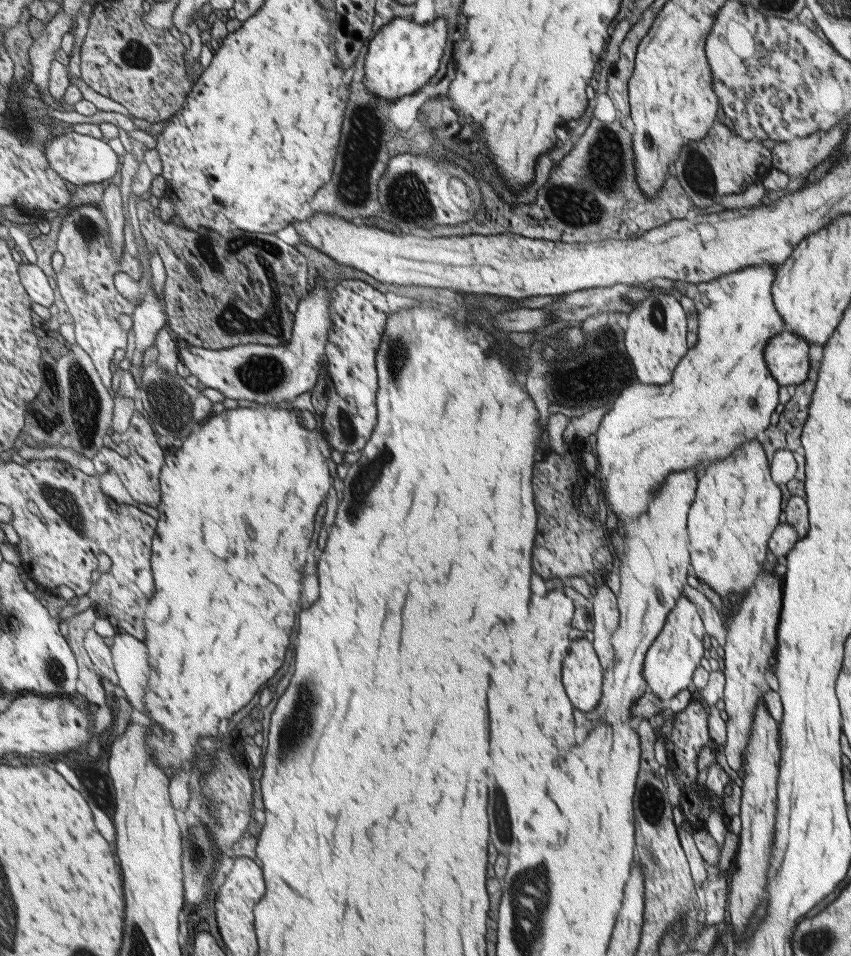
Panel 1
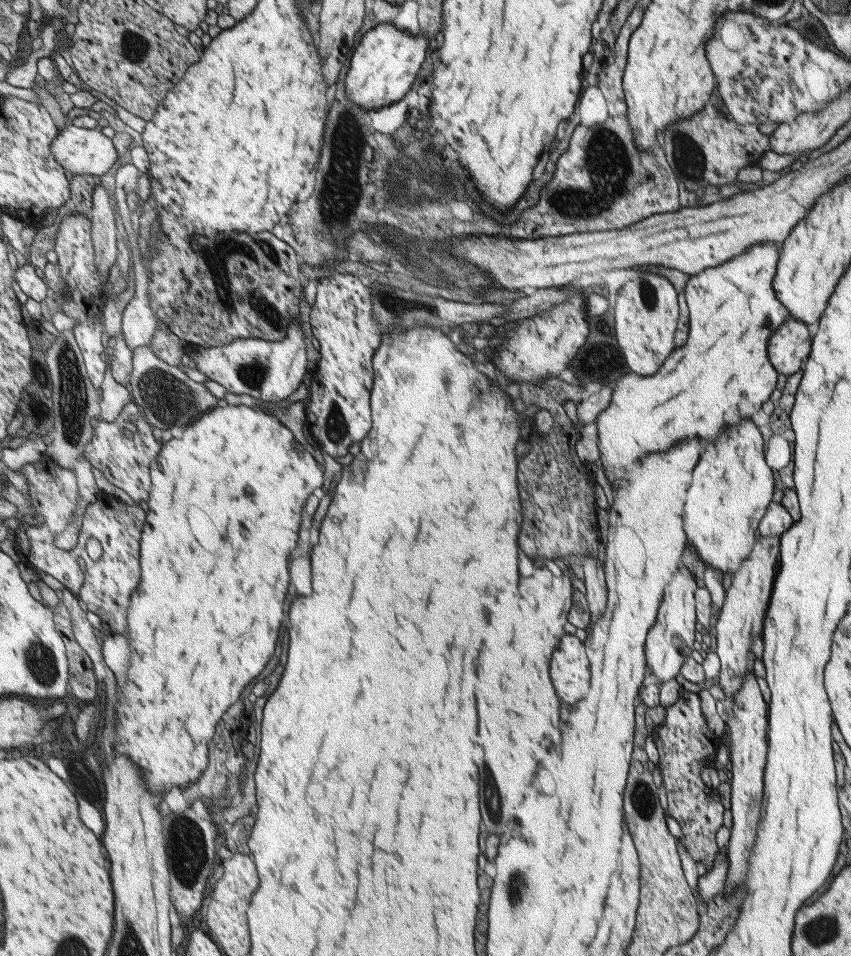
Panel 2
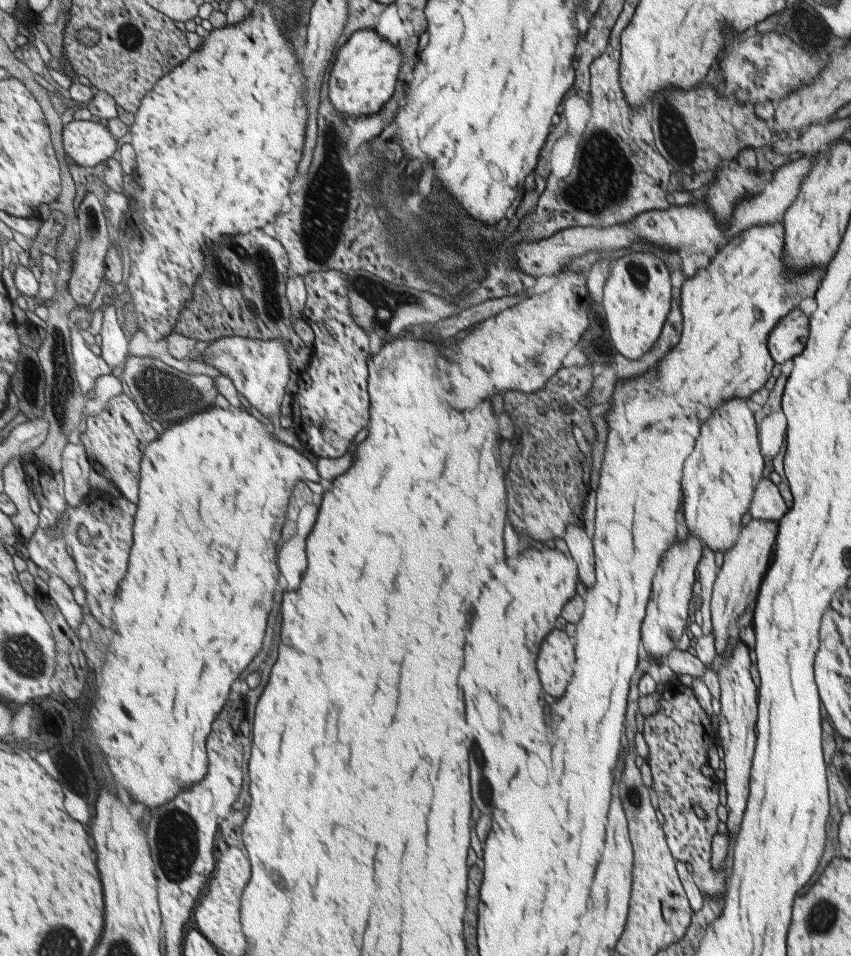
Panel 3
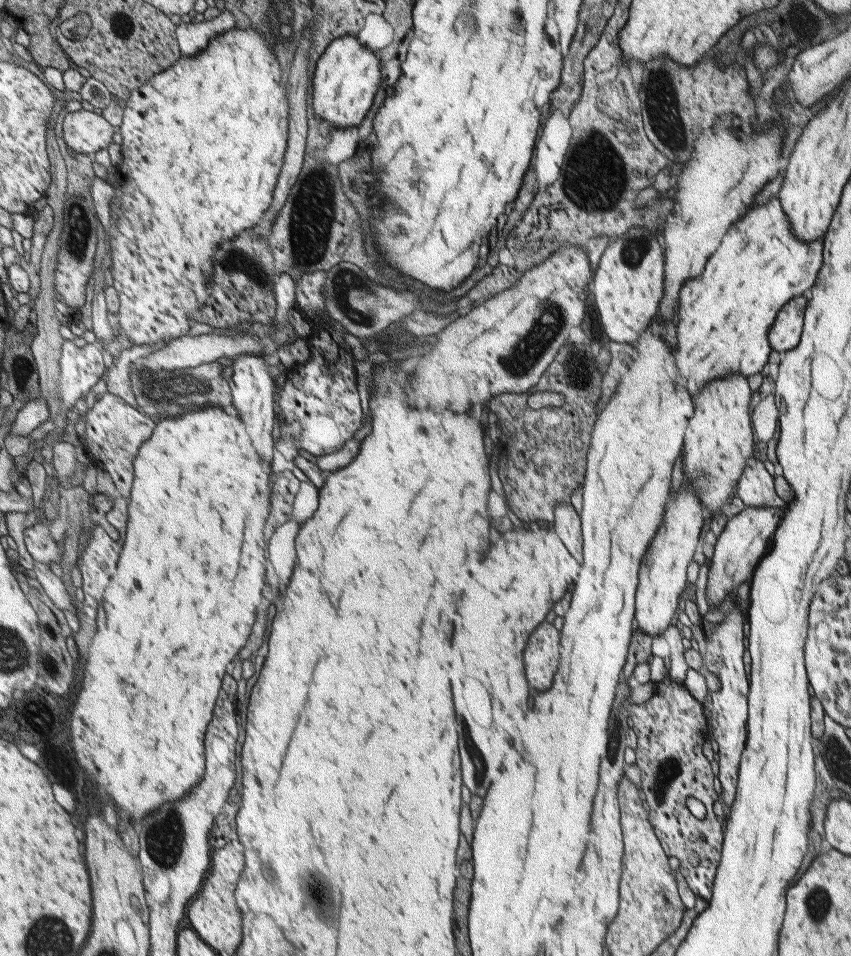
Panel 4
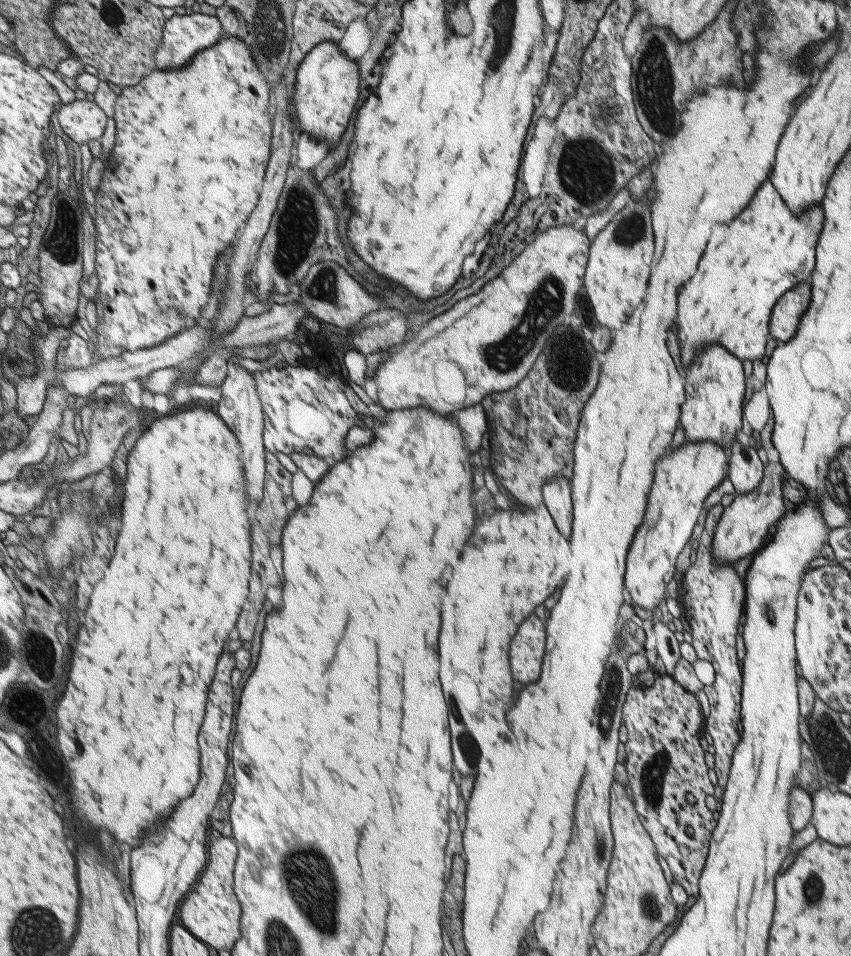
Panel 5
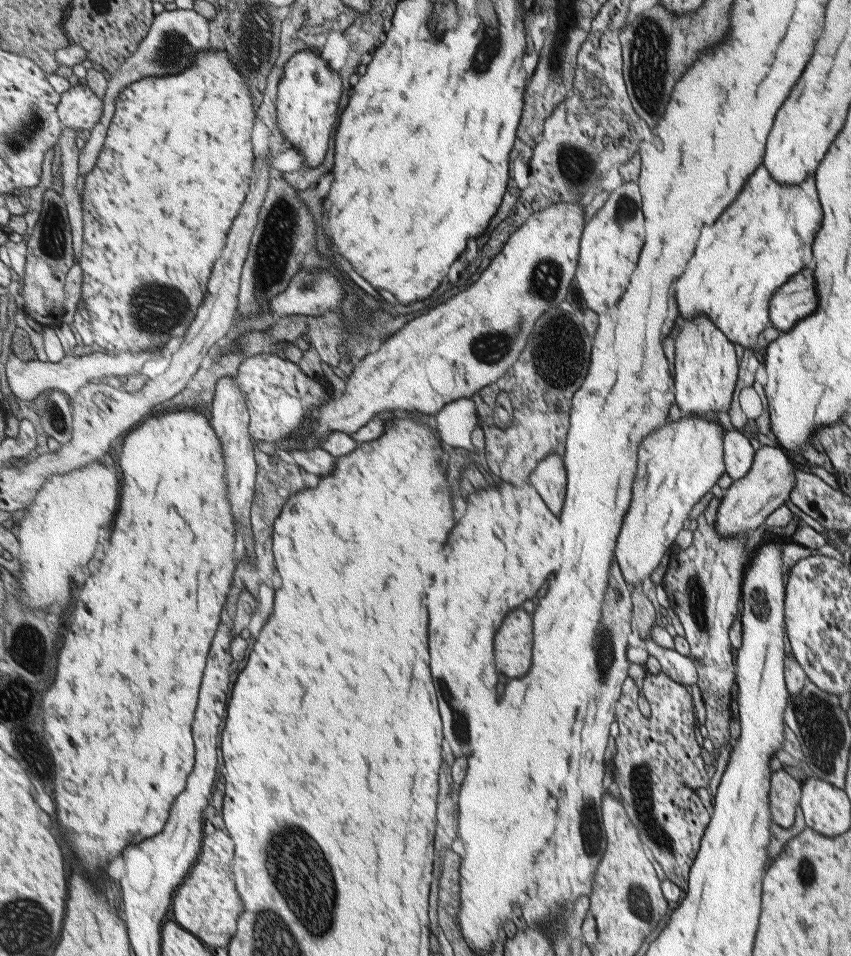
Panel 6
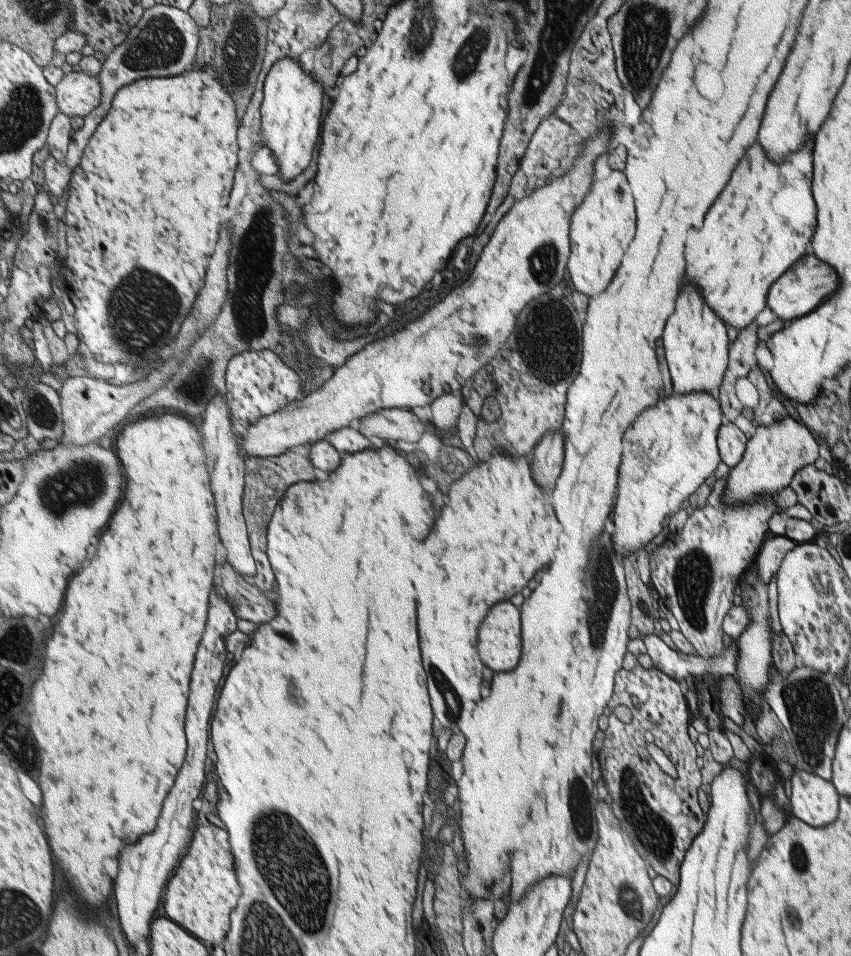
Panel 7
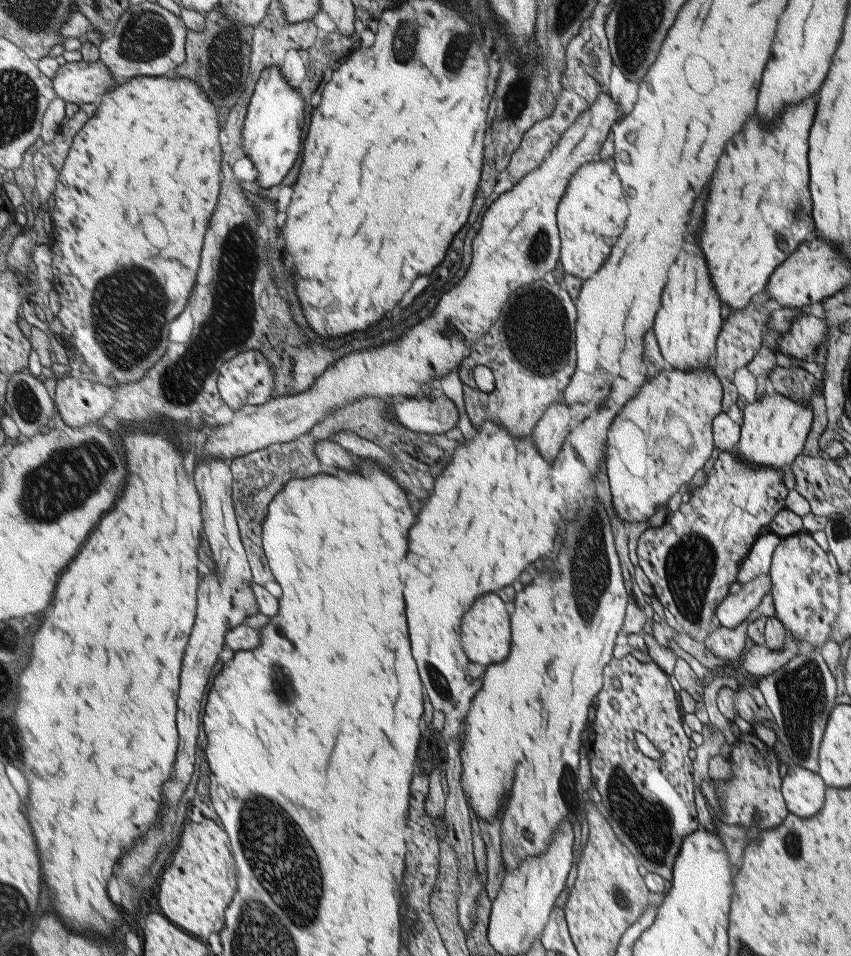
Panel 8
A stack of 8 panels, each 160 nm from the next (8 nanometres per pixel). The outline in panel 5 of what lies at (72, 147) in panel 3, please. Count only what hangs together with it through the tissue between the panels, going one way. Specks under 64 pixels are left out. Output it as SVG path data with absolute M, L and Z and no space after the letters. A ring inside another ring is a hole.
M76 100L62 105L57 117L64 133L79 145L101 140L108 128L107 113L95 100Z

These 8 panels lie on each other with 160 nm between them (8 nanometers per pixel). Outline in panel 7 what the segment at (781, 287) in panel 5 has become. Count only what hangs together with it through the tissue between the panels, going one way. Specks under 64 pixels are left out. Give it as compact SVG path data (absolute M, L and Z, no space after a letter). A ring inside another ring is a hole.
M808 136L799 150L790 152L780 163L775 164L765 155L763 147L758 144L753 146L753 150L749 150L749 158L737 166L737 174L733 174L733 186L725 190L725 198L721 198L721 202L709 210L705 226L702 222L701 228L687 232L683 250L685 268L683 276L679 277L679 289L684 284L694 287L711 311L736 330L754 322L755 316L765 307L766 294L771 284L789 266L804 257L811 245L817 213L815 198L810 190L811 144L811 136Z

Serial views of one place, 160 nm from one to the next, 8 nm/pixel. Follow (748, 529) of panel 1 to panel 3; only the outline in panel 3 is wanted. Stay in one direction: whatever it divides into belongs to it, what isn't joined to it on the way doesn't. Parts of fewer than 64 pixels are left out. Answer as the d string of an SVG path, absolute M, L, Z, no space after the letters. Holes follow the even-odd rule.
M733 397L718 404L710 418L701 421L691 456L683 461L681 508L687 532L713 552L726 552L736 544L741 518L749 512L754 488L762 480L763 458L757 422L751 416L750 404L745 401L745 398Z

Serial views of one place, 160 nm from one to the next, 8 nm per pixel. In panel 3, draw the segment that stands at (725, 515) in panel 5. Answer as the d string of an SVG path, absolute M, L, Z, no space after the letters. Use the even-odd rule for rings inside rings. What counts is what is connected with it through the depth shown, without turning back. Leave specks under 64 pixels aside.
M751 519L747 525L741 526L736 544L722 554L722 565L715 575L710 598L711 634L714 639L714 651L717 654L723 654L729 648L729 636L740 630L735 620L747 608L754 610L761 579L770 563L769 554L771 554L776 533L777 522Z

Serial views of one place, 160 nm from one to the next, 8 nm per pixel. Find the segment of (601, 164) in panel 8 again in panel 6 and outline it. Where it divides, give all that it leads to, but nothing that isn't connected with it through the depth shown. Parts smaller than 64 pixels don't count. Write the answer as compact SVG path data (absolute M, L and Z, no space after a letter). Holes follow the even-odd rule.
M622 181L618 188L609 192L603 207L584 223L579 239L575 282L578 282L587 309L599 315L618 304L630 284L630 276L636 270L643 236L645 230L639 188L633 182Z

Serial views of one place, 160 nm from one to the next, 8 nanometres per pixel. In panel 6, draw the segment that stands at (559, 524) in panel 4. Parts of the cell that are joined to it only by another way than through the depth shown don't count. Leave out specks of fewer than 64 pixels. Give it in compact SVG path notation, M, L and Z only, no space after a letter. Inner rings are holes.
M548 454L540 460L529 473L528 484L537 491L553 516L559 519L566 491L566 472L562 457L558 454Z

